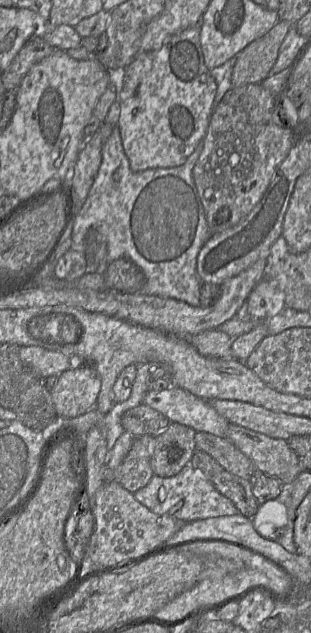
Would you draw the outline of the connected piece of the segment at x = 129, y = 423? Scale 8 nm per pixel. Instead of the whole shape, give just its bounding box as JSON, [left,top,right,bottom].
[121,404,171,437]

